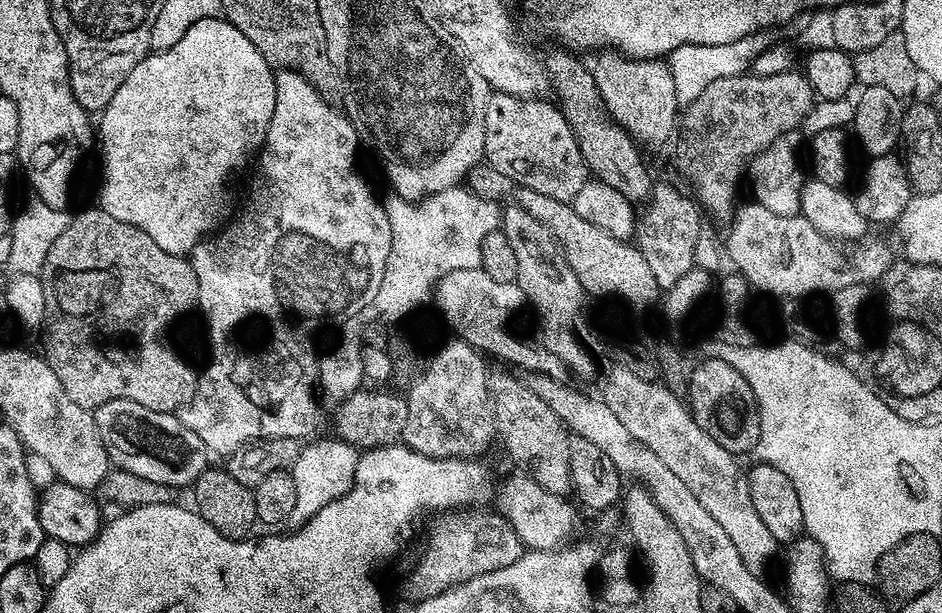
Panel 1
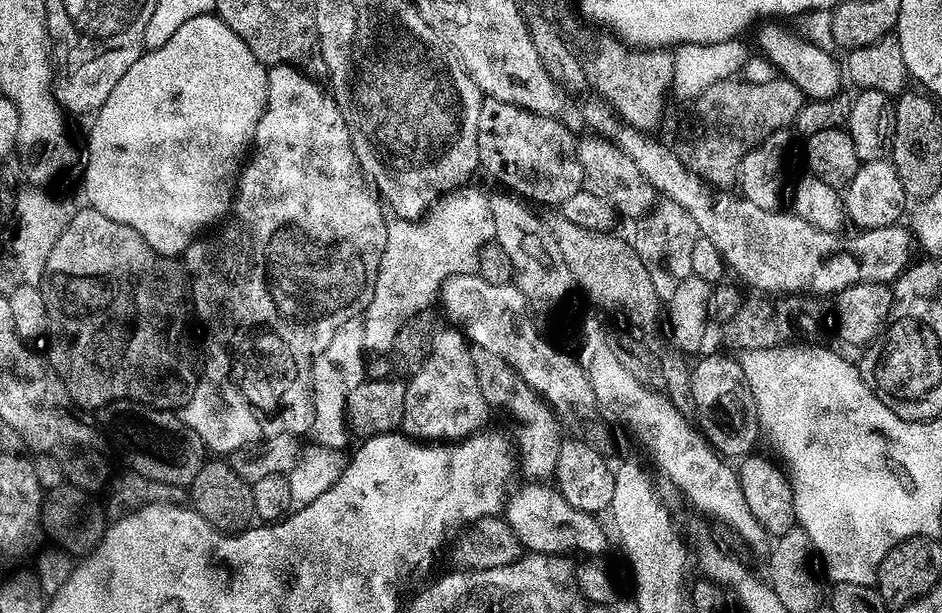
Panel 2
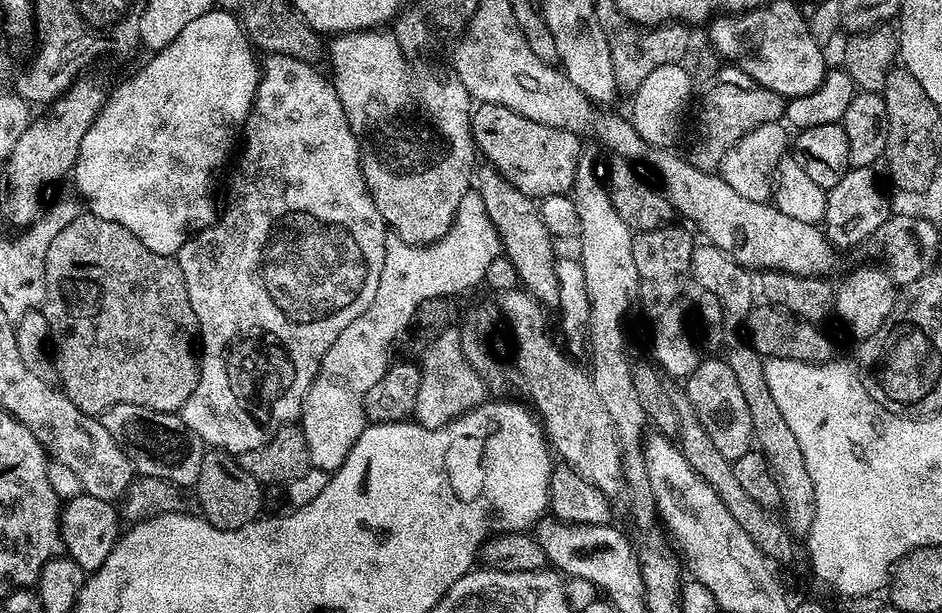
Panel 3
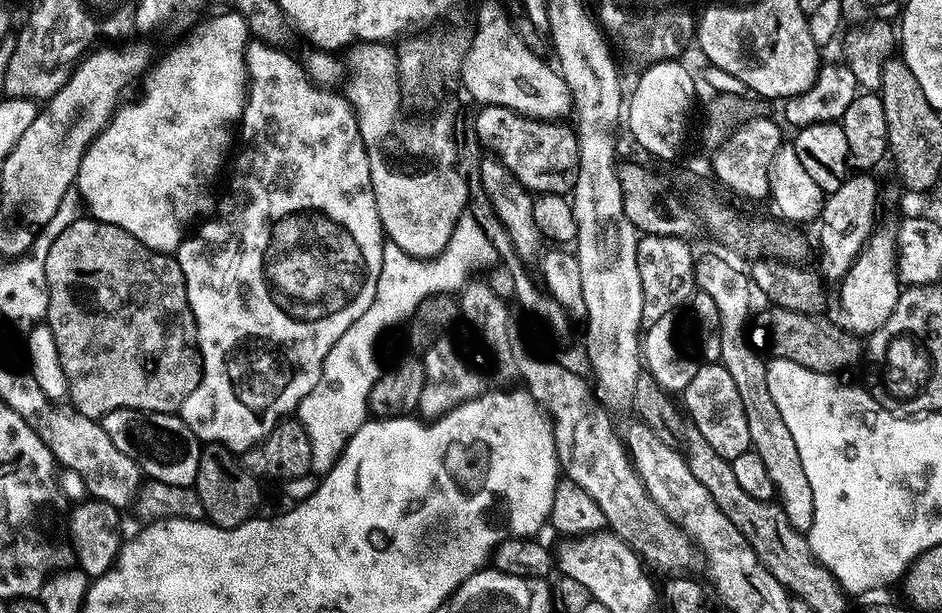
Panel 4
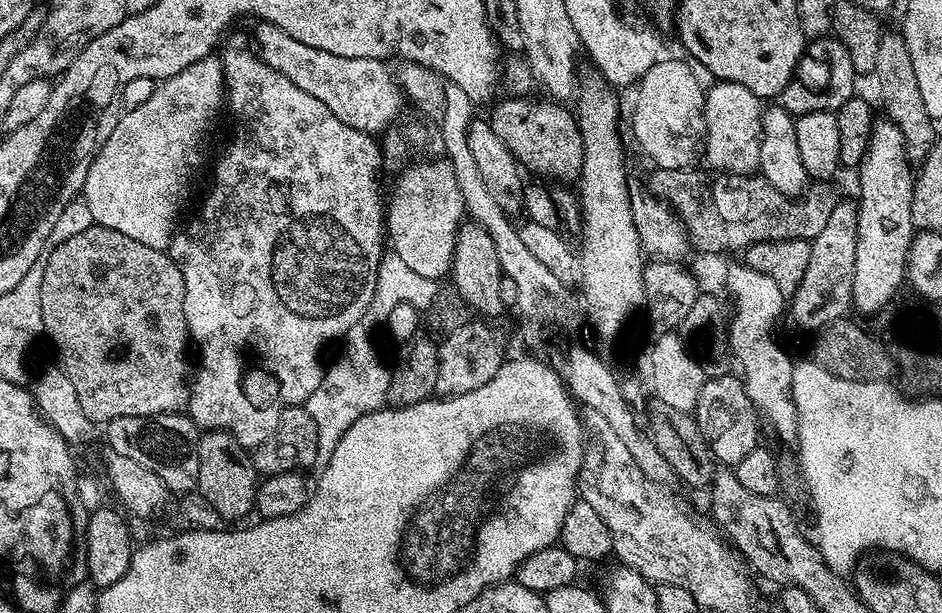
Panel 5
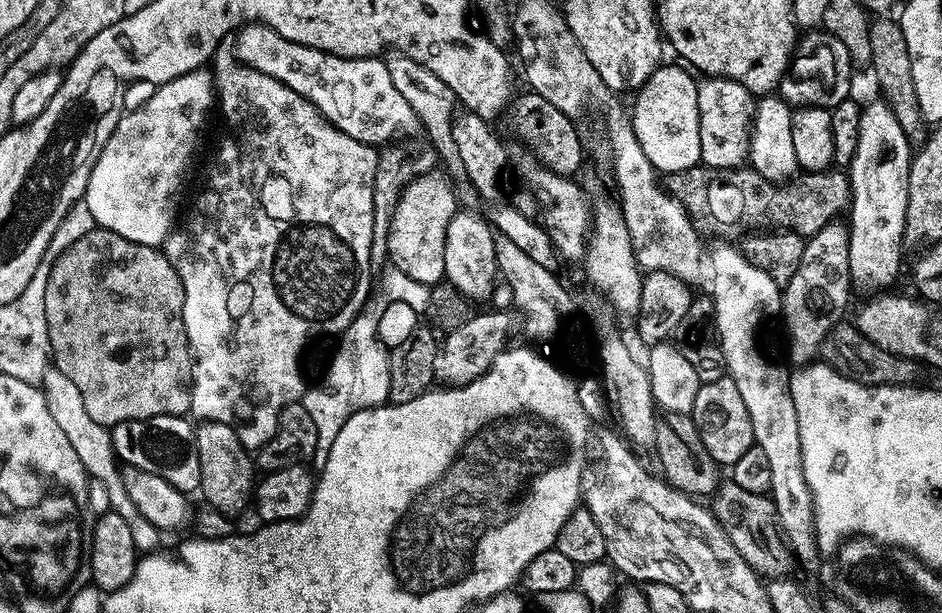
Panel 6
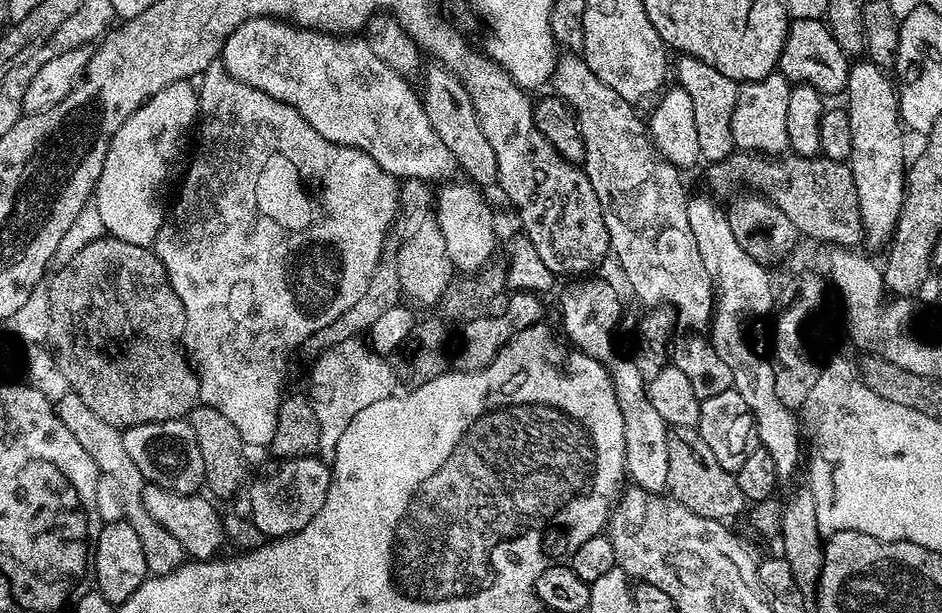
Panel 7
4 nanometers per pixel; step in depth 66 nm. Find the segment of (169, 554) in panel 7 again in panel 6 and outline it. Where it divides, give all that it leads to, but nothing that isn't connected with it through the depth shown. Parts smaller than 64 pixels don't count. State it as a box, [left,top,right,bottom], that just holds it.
[42,371,161,554]

